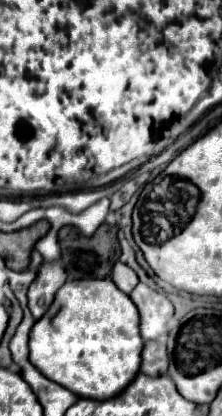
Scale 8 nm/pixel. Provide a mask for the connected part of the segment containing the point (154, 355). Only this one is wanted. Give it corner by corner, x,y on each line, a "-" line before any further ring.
160,340
146,342
144,350
142,350
140,372
144,372
144,374
166,374
166,366
168,366
166,344

